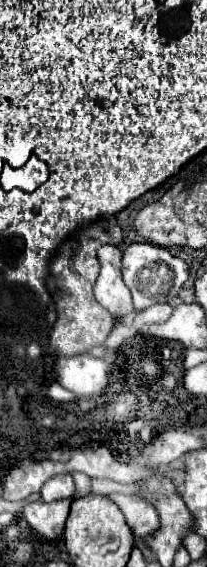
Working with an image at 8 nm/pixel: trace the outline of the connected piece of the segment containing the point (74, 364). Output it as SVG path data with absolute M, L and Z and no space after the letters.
M93 355L61 357L57 361L57 381L81 397L101 393L109 383L109 371L111 363Z

